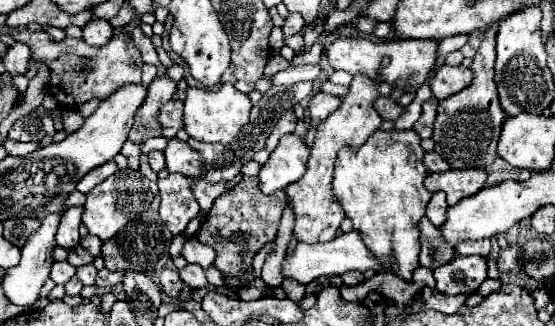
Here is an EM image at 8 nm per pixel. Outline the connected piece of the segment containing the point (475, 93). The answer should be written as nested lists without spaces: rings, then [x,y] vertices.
[[[493,23],[483,33],[481,45],[471,63],[471,71],[473,71],[471,85],[459,93],[451,95],[443,103],[439,103],[439,109],[437,109],[437,119],[435,119],[435,127],[433,127],[435,151],[449,163],[451,169],[487,167],[497,157],[497,139],[499,139],[501,125],[505,119],[505,113],[499,107],[497,87],[493,81],[497,29],[499,29],[499,25]]]

